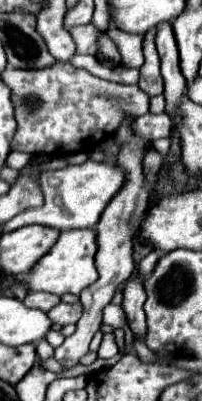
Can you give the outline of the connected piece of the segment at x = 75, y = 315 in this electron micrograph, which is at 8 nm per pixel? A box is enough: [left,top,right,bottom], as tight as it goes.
[49,303,81,325]

